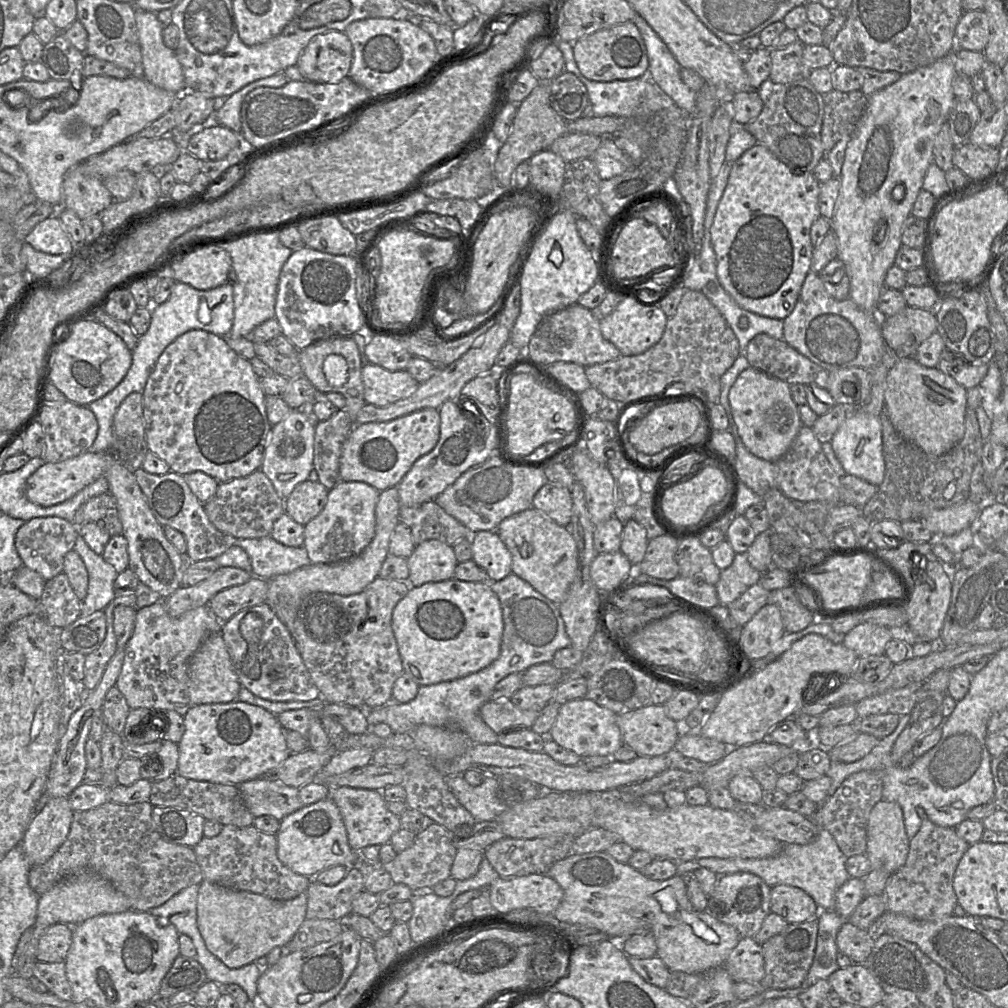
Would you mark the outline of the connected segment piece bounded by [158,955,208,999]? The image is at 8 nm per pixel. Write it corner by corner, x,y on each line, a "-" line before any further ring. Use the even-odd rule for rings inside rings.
178,955
161,981
158,996
168,999
184,989
197,990
206,981
205,970
196,958

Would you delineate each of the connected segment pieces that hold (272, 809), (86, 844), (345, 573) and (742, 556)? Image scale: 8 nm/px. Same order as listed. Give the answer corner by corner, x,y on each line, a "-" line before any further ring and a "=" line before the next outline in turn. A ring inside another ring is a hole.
256,778
238,785
241,797
253,817
269,815
281,821
302,808
299,788
267,778
=
108,801
98,807
75,811
66,840
45,863
31,866
29,886
41,896
61,880
81,873
96,873
109,880
130,902
131,909
146,912
164,904
184,888
204,881
192,847
165,841
152,820
153,805
149,801
118,804
=
397,487
380,492
376,506
376,529
371,543
355,557
334,564
310,564
292,573
279,575
268,580
266,604
274,611
278,619
292,631
292,627
302,602
314,593
329,593
341,596
358,594
379,577
382,565
389,555
389,543
395,527
400,523
401,509
=
736,553
732,564
721,570
716,584
719,604
728,606
738,599
751,586
758,583
762,573
753,568
746,553

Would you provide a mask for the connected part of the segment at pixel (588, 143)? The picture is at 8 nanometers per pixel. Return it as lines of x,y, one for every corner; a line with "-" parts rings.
567,133
557,138
550,150
560,155
567,163
591,158
602,142
601,136
582,133

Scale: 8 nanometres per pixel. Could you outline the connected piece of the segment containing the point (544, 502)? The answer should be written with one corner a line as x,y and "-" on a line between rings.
546,483
535,494
532,506
560,526
569,527
572,517
572,495
568,488

